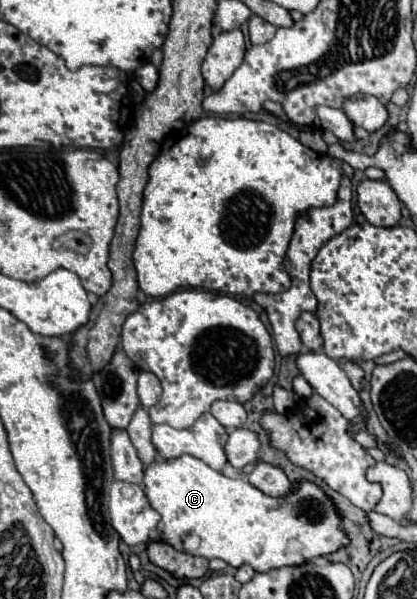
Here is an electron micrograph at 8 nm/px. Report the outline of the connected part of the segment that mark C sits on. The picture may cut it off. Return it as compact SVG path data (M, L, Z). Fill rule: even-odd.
M180 456L172 460L154 460L144 468L142 480L144 494L150 506L162 516L158 522L158 536L162 542L172 548L204 558L222 558L230 566L240 568L248 562L256 572L268 572L282 566L300 566L310 558L326 556L340 546L348 546L348 536L340 528L340 516L332 500L312 482L300 482L296 492L290 492L284 498L270 498L258 488L244 480L228 478L218 470L212 470L208 464L194 456Z

